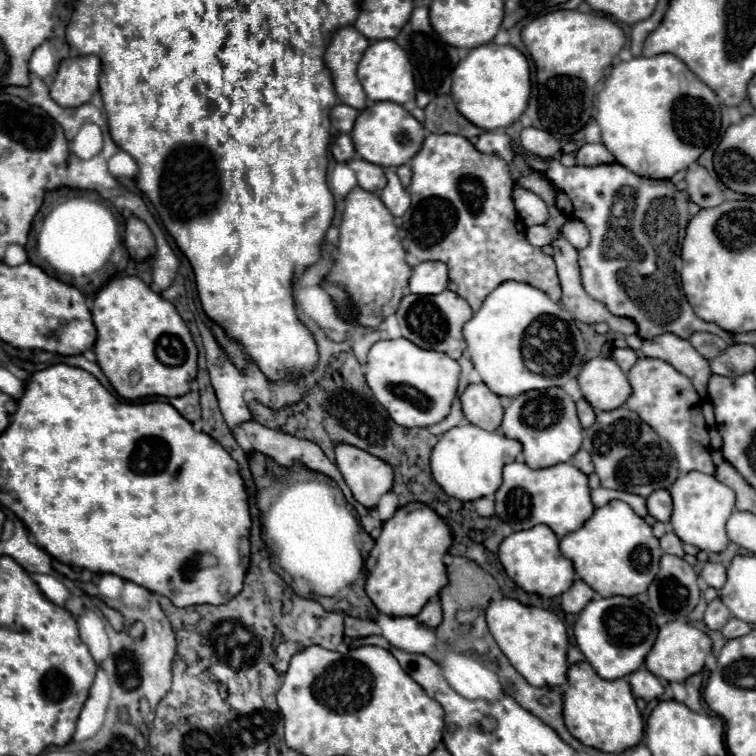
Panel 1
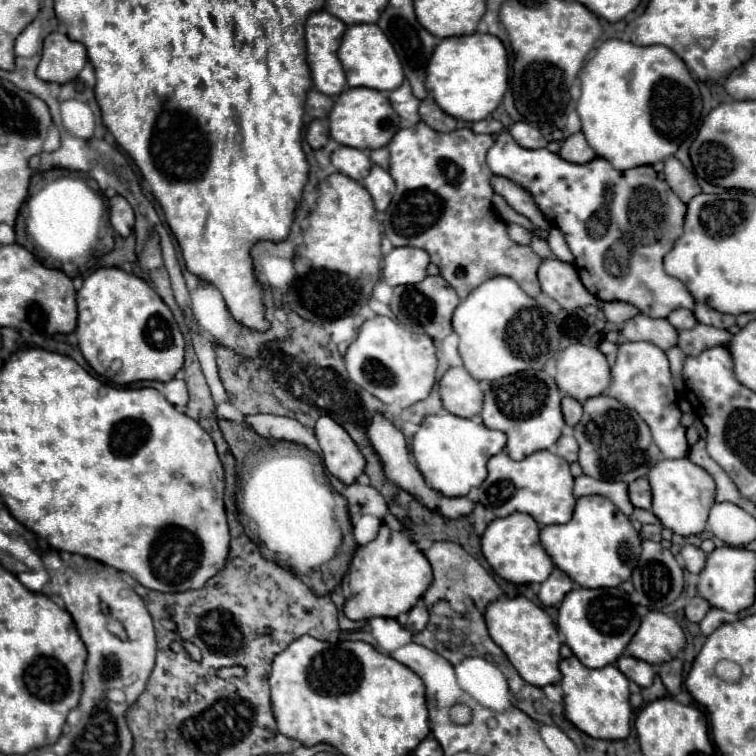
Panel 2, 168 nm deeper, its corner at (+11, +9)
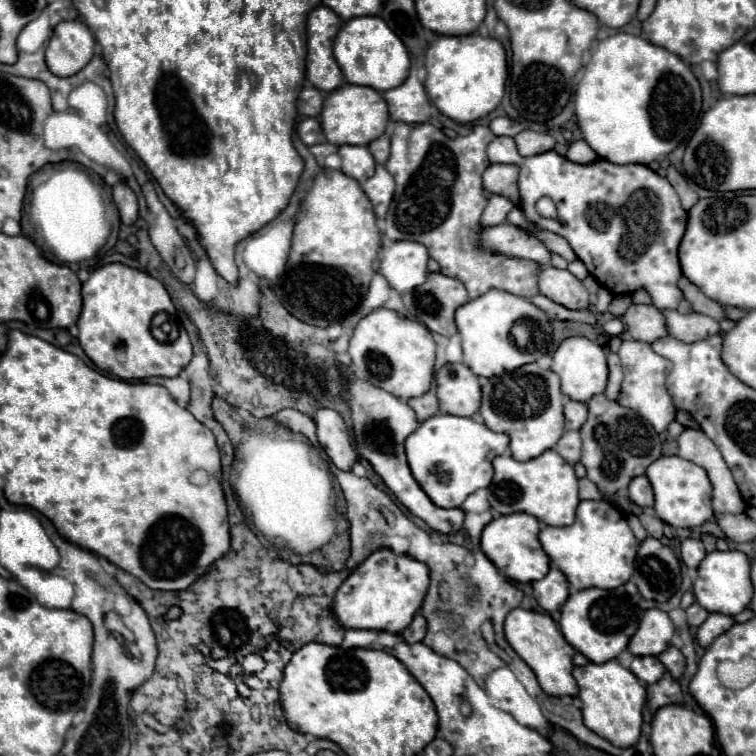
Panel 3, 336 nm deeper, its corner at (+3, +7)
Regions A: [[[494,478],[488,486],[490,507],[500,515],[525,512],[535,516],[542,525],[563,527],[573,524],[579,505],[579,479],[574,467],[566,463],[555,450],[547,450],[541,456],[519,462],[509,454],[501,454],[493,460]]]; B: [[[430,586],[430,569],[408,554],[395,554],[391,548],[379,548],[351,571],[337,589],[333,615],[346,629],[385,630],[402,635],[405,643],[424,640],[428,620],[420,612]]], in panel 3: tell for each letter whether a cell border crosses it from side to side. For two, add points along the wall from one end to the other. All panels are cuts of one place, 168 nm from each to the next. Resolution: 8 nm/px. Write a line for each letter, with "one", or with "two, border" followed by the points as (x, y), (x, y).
A: one
B: two, border (419, 612), (402, 630), (402, 634)

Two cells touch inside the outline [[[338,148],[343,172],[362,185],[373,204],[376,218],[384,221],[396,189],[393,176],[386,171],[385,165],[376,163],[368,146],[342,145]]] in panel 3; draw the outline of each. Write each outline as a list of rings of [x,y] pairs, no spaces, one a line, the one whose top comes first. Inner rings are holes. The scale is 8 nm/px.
[[[342,145],[339,146],[339,156],[343,160],[343,172],[359,182],[365,184],[373,176],[376,161],[368,146]]]
[[[376,163],[373,176],[369,177],[362,187],[370,203],[373,204],[376,218],[384,221],[396,189],[393,176],[390,176],[389,171],[386,171],[385,165]]]

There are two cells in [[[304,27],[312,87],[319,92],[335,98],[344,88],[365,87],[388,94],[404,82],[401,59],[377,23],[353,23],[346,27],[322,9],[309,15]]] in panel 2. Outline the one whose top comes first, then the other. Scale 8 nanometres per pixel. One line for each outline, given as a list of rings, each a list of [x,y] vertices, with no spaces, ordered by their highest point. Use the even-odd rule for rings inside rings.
[[[322,9],[309,15],[305,22],[306,59],[310,68],[312,87],[327,96],[337,97],[347,88],[345,71],[337,59],[338,45],[345,33],[346,24]]]
[[[353,23],[346,27],[338,45],[337,59],[345,71],[347,87],[365,87],[388,94],[404,82],[401,59],[377,23]]]

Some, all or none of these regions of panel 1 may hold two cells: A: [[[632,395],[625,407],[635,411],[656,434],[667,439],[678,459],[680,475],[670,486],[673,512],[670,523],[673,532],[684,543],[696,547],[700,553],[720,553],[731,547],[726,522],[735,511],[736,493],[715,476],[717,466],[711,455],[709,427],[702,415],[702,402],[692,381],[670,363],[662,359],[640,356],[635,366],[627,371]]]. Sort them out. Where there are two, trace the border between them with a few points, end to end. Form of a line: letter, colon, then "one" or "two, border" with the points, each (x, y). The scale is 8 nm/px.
A: two, border (685, 473), (690, 470), (699, 470), (714, 475)

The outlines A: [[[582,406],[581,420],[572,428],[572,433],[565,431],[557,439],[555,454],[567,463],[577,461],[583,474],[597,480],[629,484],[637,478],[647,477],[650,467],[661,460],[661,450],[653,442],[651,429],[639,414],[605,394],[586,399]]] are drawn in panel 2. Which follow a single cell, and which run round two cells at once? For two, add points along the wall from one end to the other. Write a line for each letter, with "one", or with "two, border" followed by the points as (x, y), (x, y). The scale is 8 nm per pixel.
A: two, border (572, 433), (578, 445), (577, 460)

